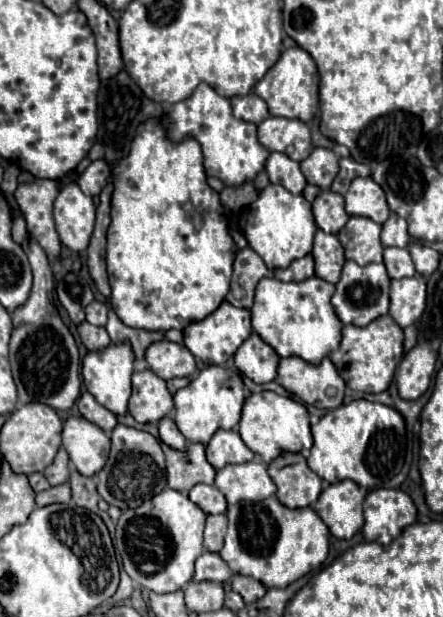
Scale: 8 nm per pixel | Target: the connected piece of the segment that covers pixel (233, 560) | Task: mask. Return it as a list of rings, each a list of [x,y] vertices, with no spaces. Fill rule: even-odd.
[[[277,497],[259,503],[241,501],[227,509],[229,529],[221,557],[229,563],[233,573],[249,575],[265,587],[287,587],[309,571],[317,569],[329,551],[329,529],[311,507],[289,509]]]

